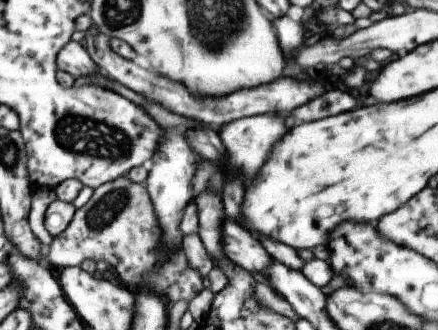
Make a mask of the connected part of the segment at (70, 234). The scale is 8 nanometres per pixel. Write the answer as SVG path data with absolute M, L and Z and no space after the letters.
M123 175L93 190L90 199L81 208L75 210L68 227L54 237L50 245L46 247L45 253L41 256L41 263L48 269L64 269L76 267L87 258L94 262L104 260L116 269L118 276L130 285L132 290L142 285L149 285L162 294L167 306L177 301L188 303L204 288L205 279L189 268L182 250L178 250L176 255L169 255L166 259L160 257L159 250L156 248L160 246L162 240L162 234L153 214L152 202L144 186L131 182L130 178Z

